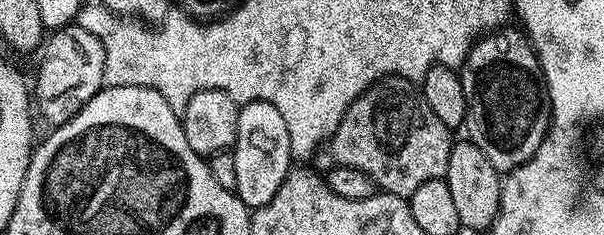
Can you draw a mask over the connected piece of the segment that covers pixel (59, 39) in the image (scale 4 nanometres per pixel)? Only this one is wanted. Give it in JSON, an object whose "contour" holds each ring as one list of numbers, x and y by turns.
{"contour":[[78,25,65,26,56,30,52,35,55,36,52,39,50,36,42,48,42,51,44,50,43,60,39,63,39,76,35,79,35,87,33,83,33,95,37,100,38,114,40,111,51,122,51,125,58,125,68,123,98,91,103,90,105,86,103,74,106,67,106,51,101,40]]}

